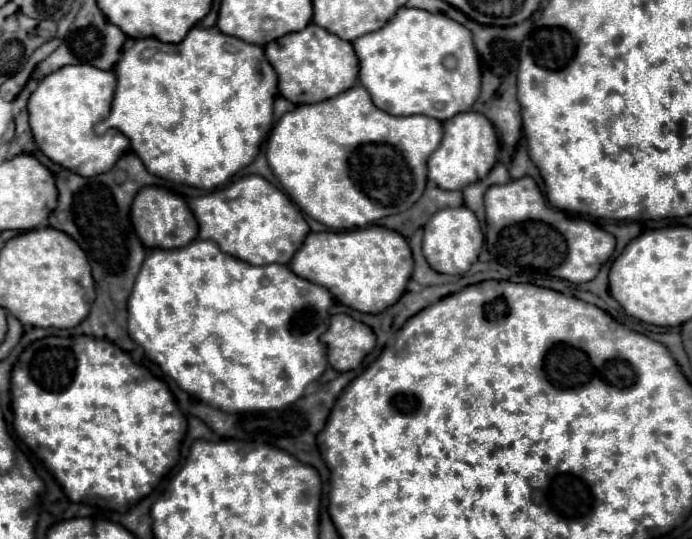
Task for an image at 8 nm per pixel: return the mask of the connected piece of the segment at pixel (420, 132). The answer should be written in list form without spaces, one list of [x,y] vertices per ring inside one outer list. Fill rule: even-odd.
[[[355,85],[333,99],[285,113],[267,139],[267,161],[301,211],[331,229],[355,229],[397,215],[423,195],[427,159],[441,137],[443,127],[437,119],[387,115],[371,103],[361,85]]]

